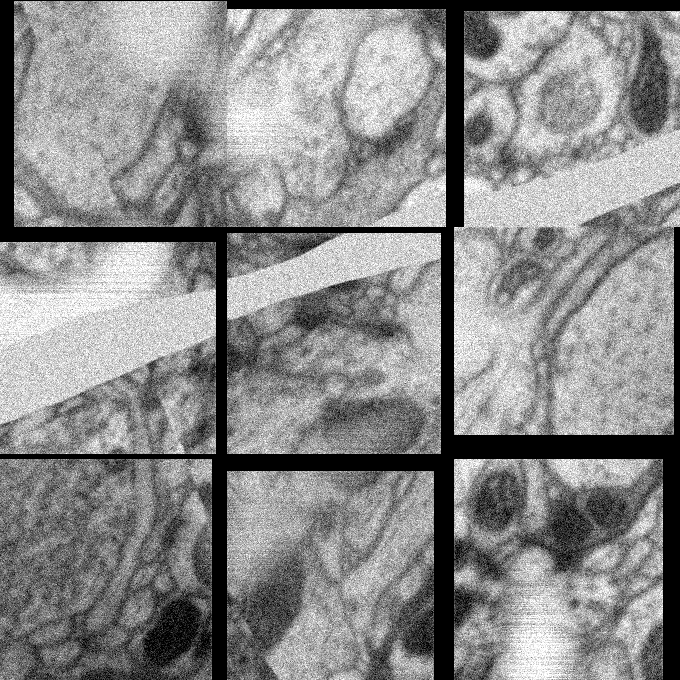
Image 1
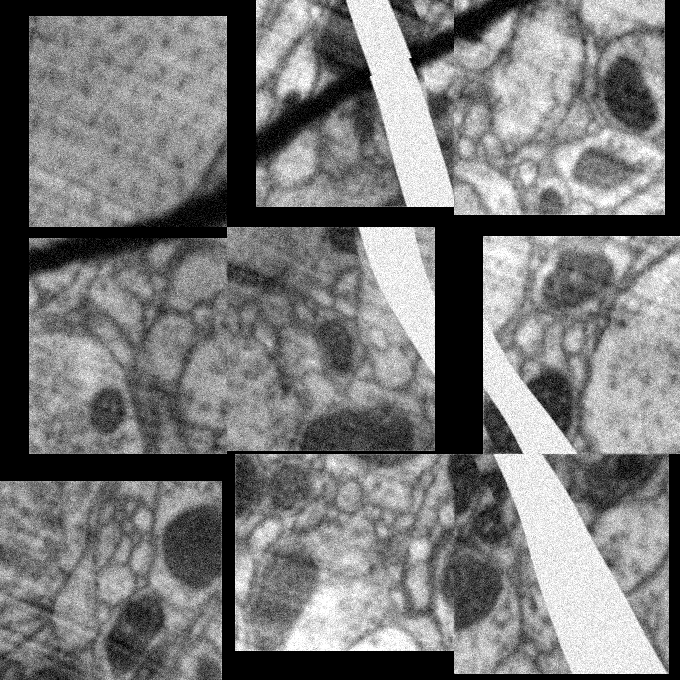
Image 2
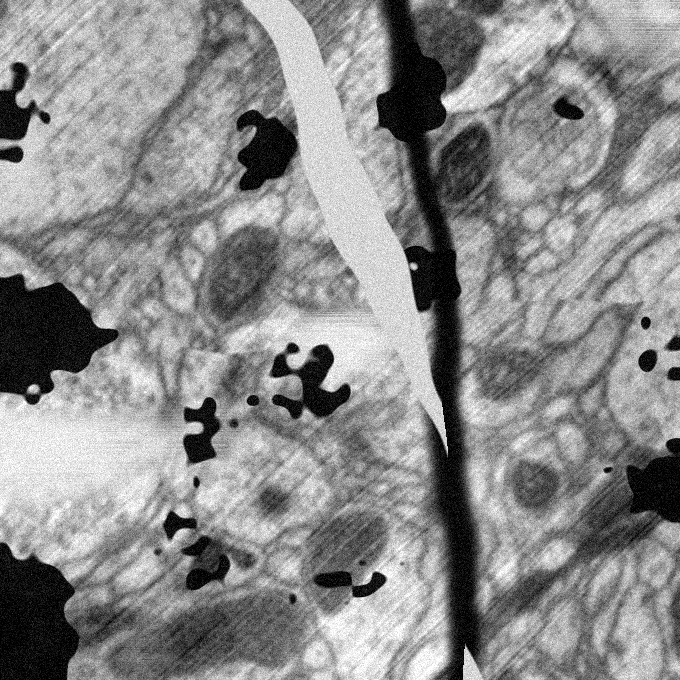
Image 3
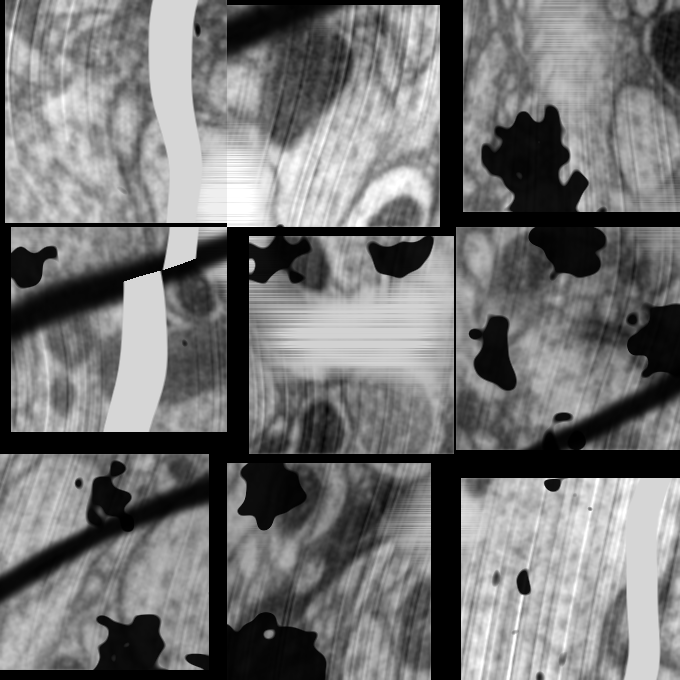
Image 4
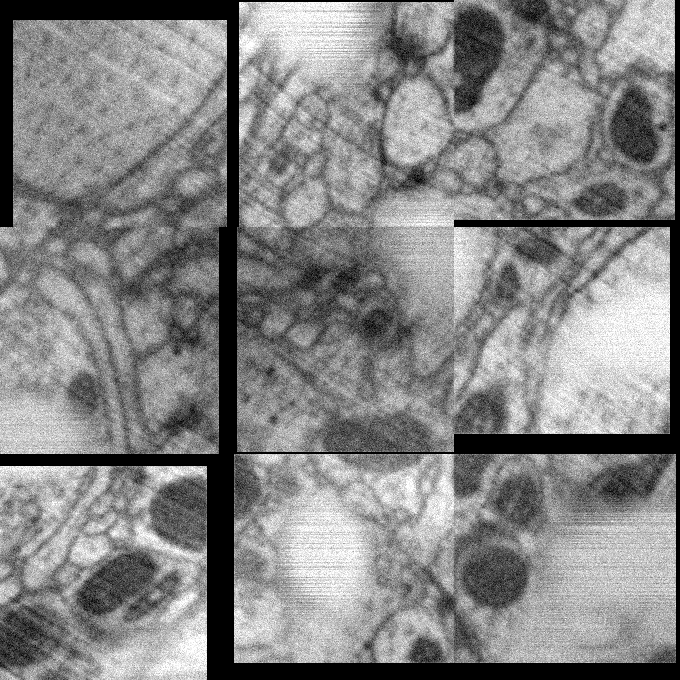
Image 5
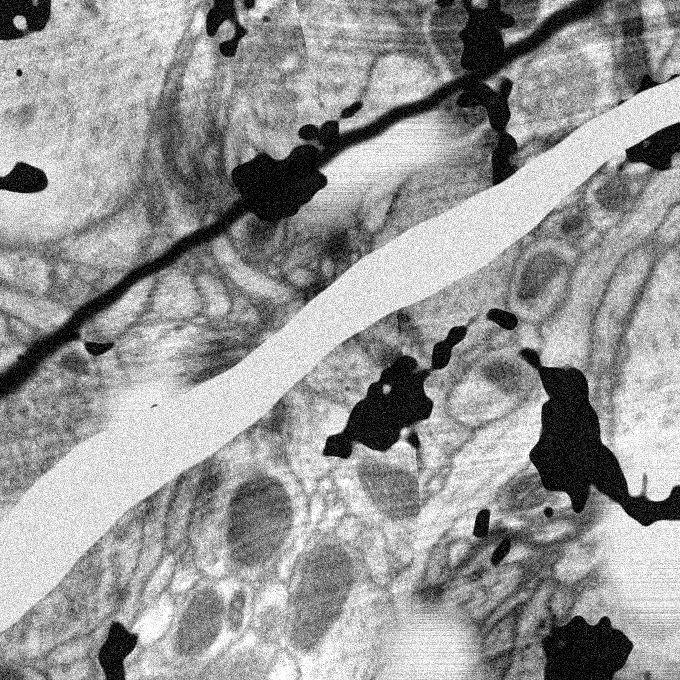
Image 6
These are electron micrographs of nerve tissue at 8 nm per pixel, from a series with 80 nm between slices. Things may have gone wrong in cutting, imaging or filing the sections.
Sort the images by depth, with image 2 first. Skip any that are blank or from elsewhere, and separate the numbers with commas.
2, 5, 1, 6, 4, 3

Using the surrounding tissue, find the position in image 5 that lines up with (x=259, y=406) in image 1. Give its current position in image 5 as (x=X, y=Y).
(x=268, y=402)

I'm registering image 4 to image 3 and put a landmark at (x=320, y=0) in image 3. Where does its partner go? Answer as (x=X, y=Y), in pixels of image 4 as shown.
(x=531, y=0)

